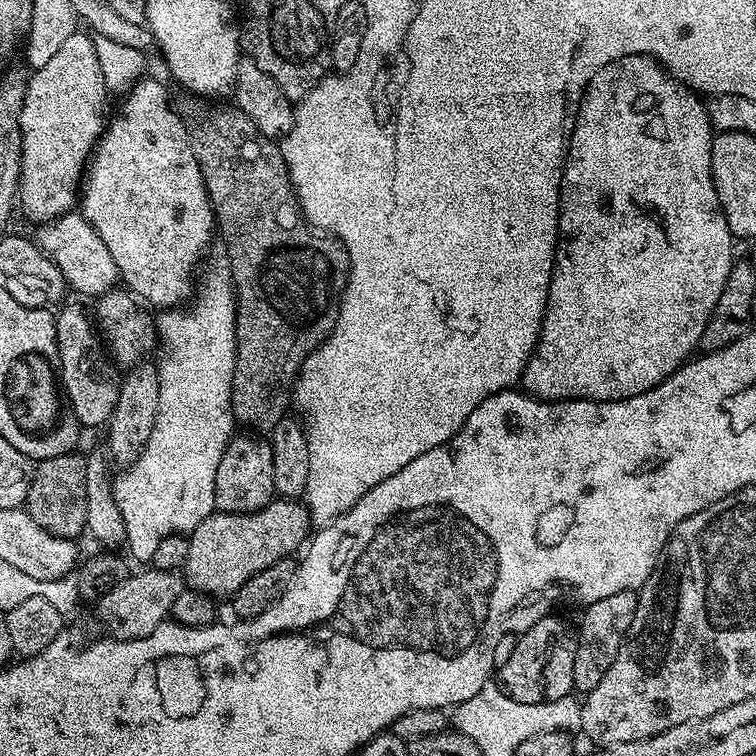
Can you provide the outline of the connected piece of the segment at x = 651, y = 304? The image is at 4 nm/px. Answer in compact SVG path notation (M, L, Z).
M623 56L602 66L602 70L594 74L580 101L576 126L568 138L564 173L560 179L560 235L556 245L556 261L548 287L540 338L522 377L523 387L531 395L541 400L625 400L661 384L697 351L702 330L706 330L706 322L714 306L718 306L718 298L722 298L726 278L730 278L734 263L734 237L726 222L726 214L722 214L718 194L714 192L710 166L713 135L705 101L688 85L675 80L672 73L657 64L651 56Z

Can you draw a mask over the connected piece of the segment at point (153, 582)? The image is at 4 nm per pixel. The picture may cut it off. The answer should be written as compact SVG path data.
M133 571L125 580L95 602L96 616L108 627L109 637L117 640L146 638L171 617L174 598L182 594L182 590L186 587L185 581L176 572L147 571Z

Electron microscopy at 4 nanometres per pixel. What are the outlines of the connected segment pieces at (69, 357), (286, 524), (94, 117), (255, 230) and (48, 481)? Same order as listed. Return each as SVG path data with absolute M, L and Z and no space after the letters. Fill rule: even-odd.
M65 303L56 317L56 356L58 357L58 384L66 397L66 404L72 407L71 415L77 424L85 429L107 425L112 411L116 409L120 384L108 369L109 361L102 351L94 320L76 304ZM100 348L101 352L100 353ZM104 356L105 360L104 361ZM88 427L88 428L87 428Z
M273 498L261 512L217 510L188 536L183 579L189 588L217 598L230 598L258 570L266 570L266 566L299 553L309 539L308 528L308 509L296 498Z
M84 30L70 34L46 66L29 75L20 119L22 162L18 204L30 219L47 222L77 207L86 169L106 127L104 107L108 96L110 89L104 85L92 36Z
M191 94L183 97L185 100L176 100L174 107L184 120L184 125L188 131L190 142L194 146L194 158L198 158L198 166L202 170L204 185L208 191L208 197L212 203L215 223L218 225L218 232L224 235L224 240L228 243L228 261L226 267L232 273L232 286L236 289L236 369L232 379L232 415L237 425L245 424L245 429L255 430L257 433L267 433L282 417L289 415L290 405L294 400L294 389L296 378L300 374L300 367L304 365L304 360L311 352L328 337L336 319L340 313L341 297L344 295L344 288L348 284L348 255L344 249L344 244L335 236L321 234L313 230L308 221L304 219L304 214L296 203L296 192L292 188L292 179L286 166L286 158L280 153L280 144L277 141L266 138L246 118L246 114L239 110L227 112L224 108L207 108L203 99Z
M76 452L46 458L35 465L26 511L42 530L55 536L76 538L80 531L87 529L86 468L87 459Z

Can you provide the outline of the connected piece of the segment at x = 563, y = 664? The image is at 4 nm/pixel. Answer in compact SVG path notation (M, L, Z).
M544 616L536 620L516 640L512 653L503 657L498 668L498 683L514 702L541 704L558 702L558 698L573 695L574 654L577 633L564 620L556 616Z

